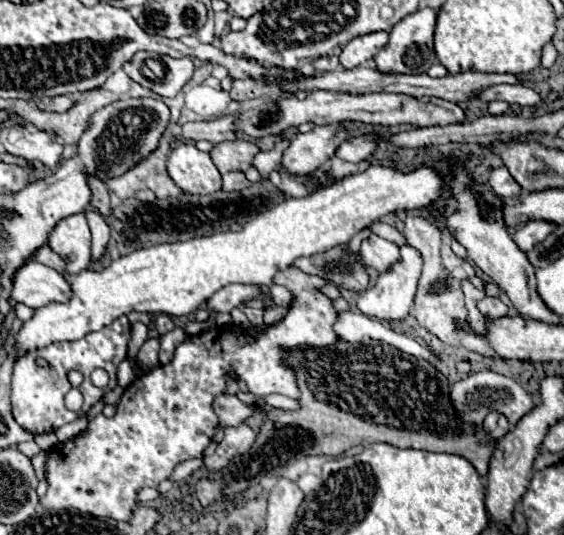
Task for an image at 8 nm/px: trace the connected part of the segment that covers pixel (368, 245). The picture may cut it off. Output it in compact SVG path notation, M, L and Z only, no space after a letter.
M371 235L361 243L361 255L365 257L365 265L377 269L379 273L389 271L397 261L401 261L399 247L377 235Z

